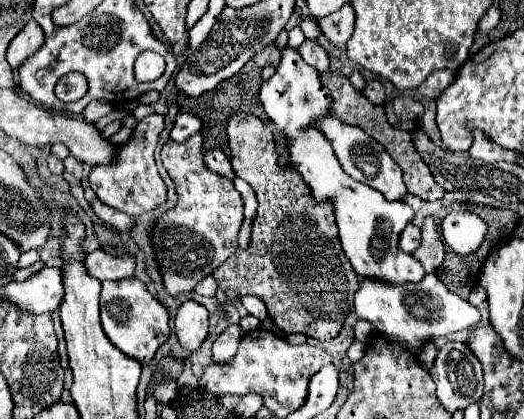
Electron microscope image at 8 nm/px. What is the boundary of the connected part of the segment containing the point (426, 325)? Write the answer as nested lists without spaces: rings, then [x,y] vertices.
[[[425,274],[417,284],[381,284],[379,280],[359,278],[359,288],[353,300],[357,318],[369,320],[383,336],[401,342],[411,352],[419,352],[421,344],[445,334],[467,330],[481,318],[479,310],[461,296],[449,292],[435,274]]]

